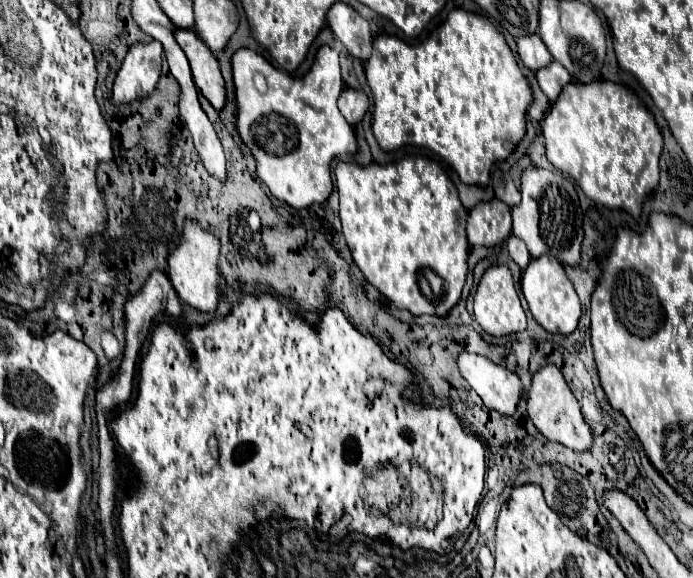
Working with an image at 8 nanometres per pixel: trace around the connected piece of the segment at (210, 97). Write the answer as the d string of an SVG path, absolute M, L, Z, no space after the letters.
M177 29L175 39L183 49L183 53L187 55L197 89L217 111L221 111L225 107L227 93L225 93L225 81L217 59L191 29L189 31Z

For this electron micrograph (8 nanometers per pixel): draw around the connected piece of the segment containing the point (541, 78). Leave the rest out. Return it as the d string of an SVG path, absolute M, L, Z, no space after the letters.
M553 61L549 67L537 71L537 81L539 81L539 87L543 89L543 93L553 103L559 97L559 93L563 91L563 87L571 81L571 75L567 73L567 69L561 63Z

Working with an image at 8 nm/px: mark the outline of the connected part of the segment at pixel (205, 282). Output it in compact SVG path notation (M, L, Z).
M187 221L181 231L179 243L167 255L167 277L177 291L179 299L199 311L213 313L219 299L219 239L209 227L201 227L197 221Z

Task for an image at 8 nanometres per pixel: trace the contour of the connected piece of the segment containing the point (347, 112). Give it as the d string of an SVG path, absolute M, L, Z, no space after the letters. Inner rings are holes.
M349 87L343 89L339 97L339 111L347 119L347 123L357 125L363 119L367 107L369 107L369 99L361 89L349 89Z

